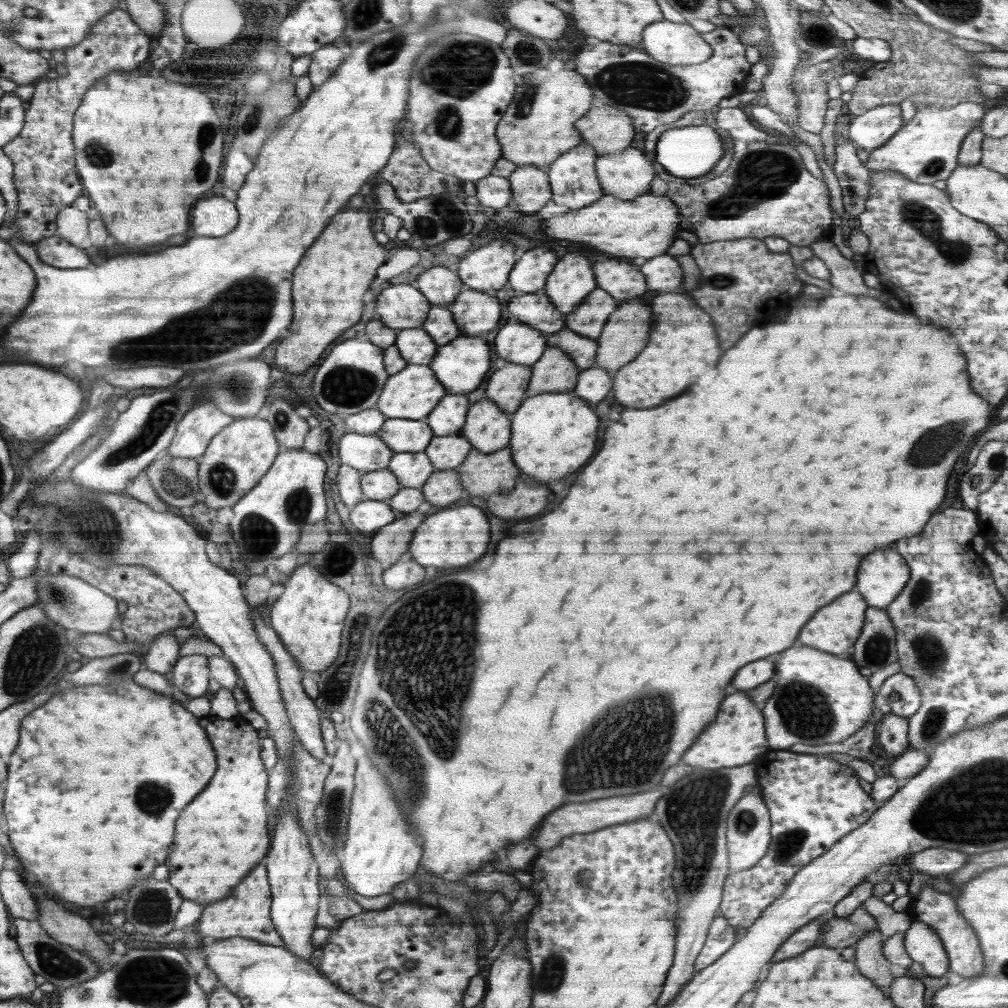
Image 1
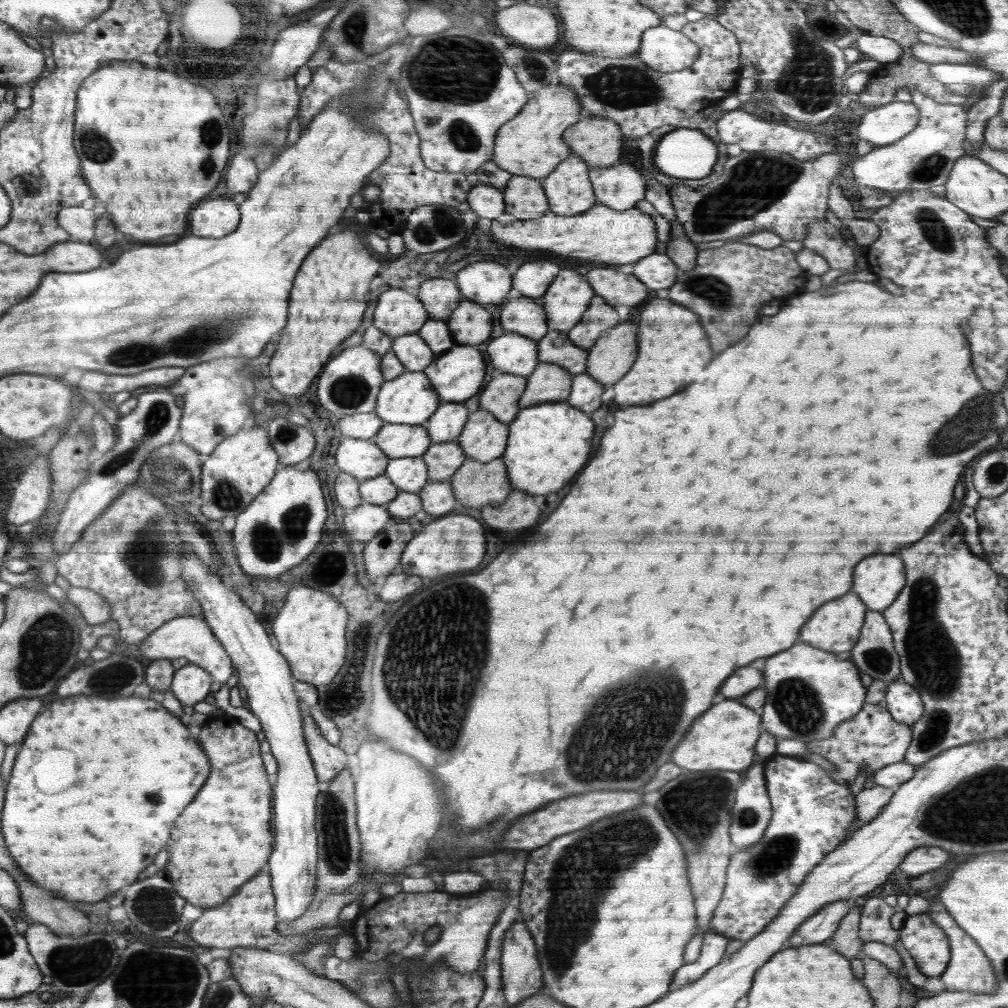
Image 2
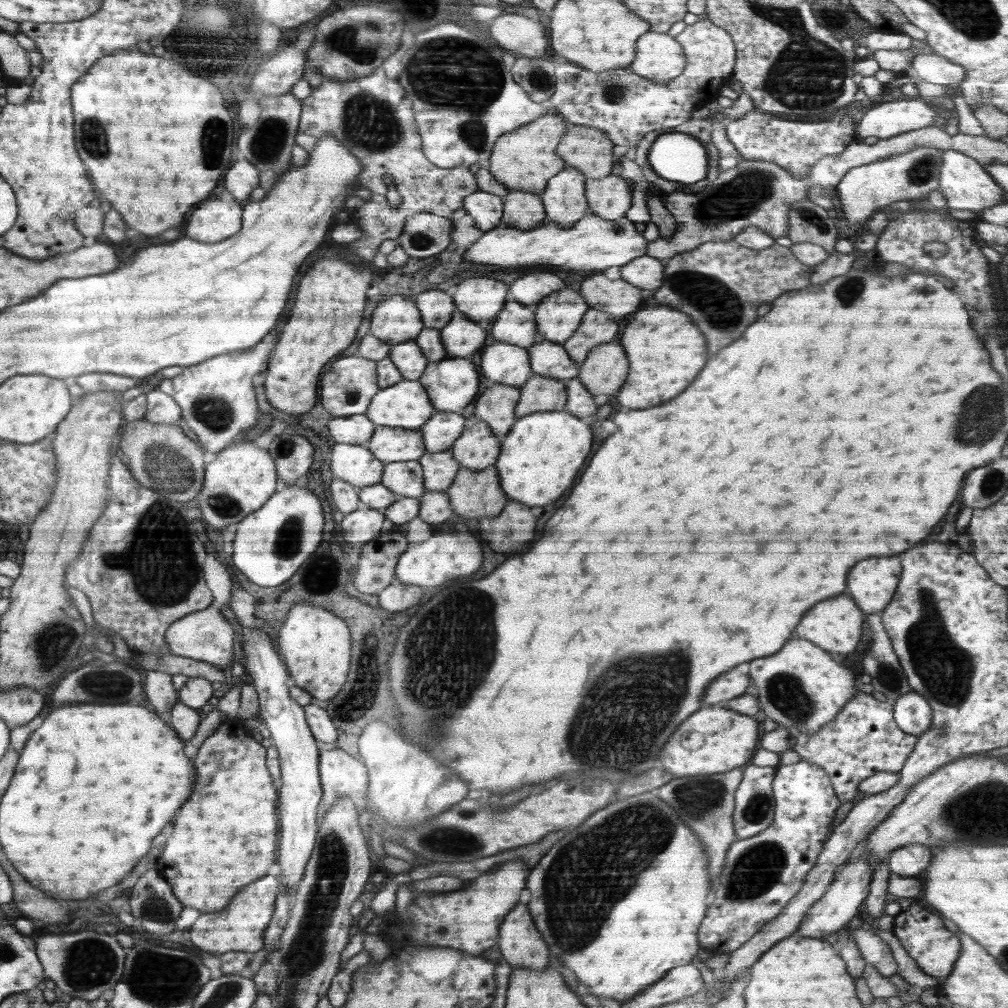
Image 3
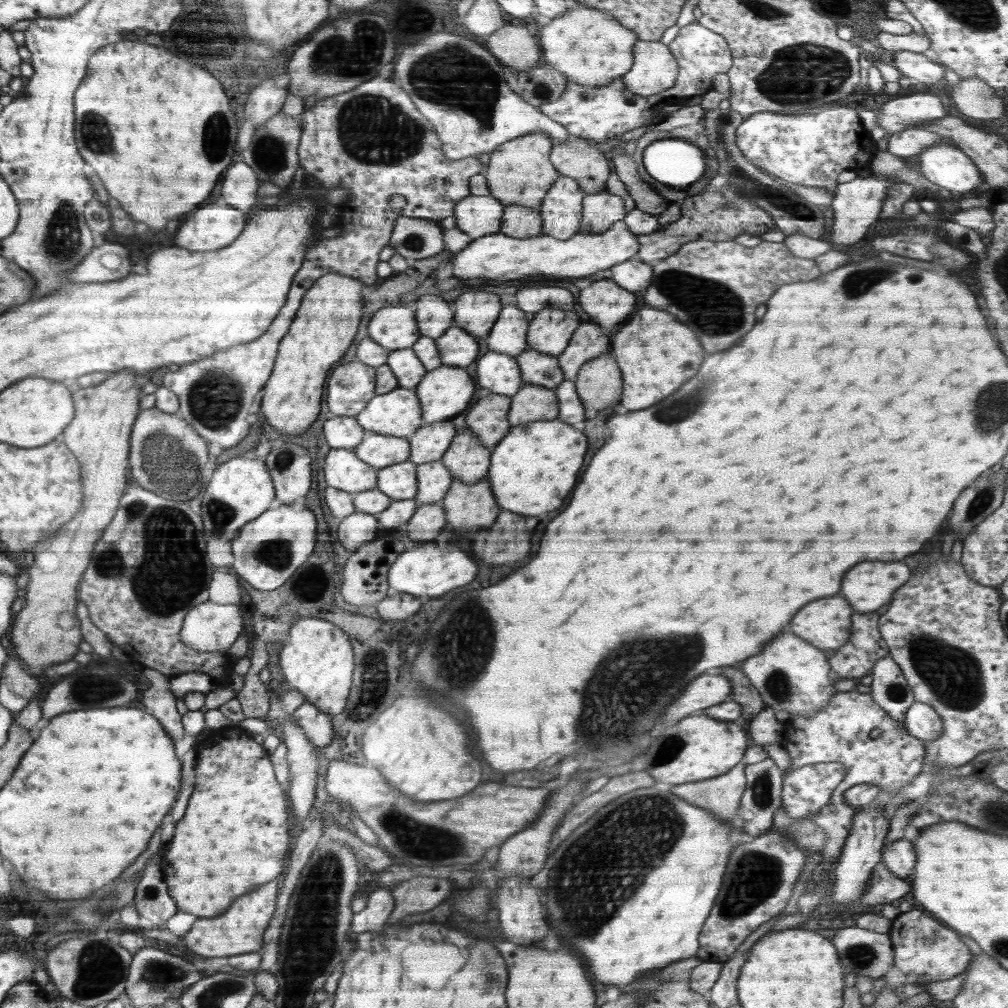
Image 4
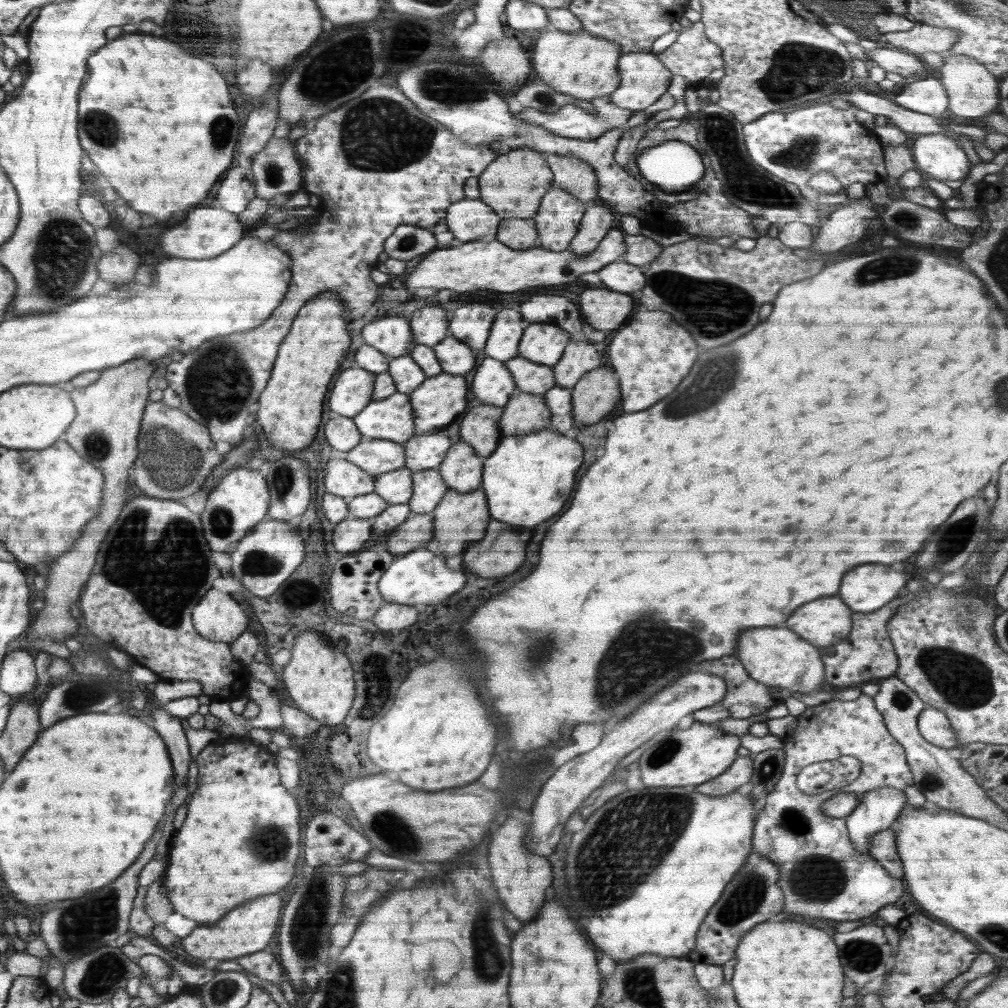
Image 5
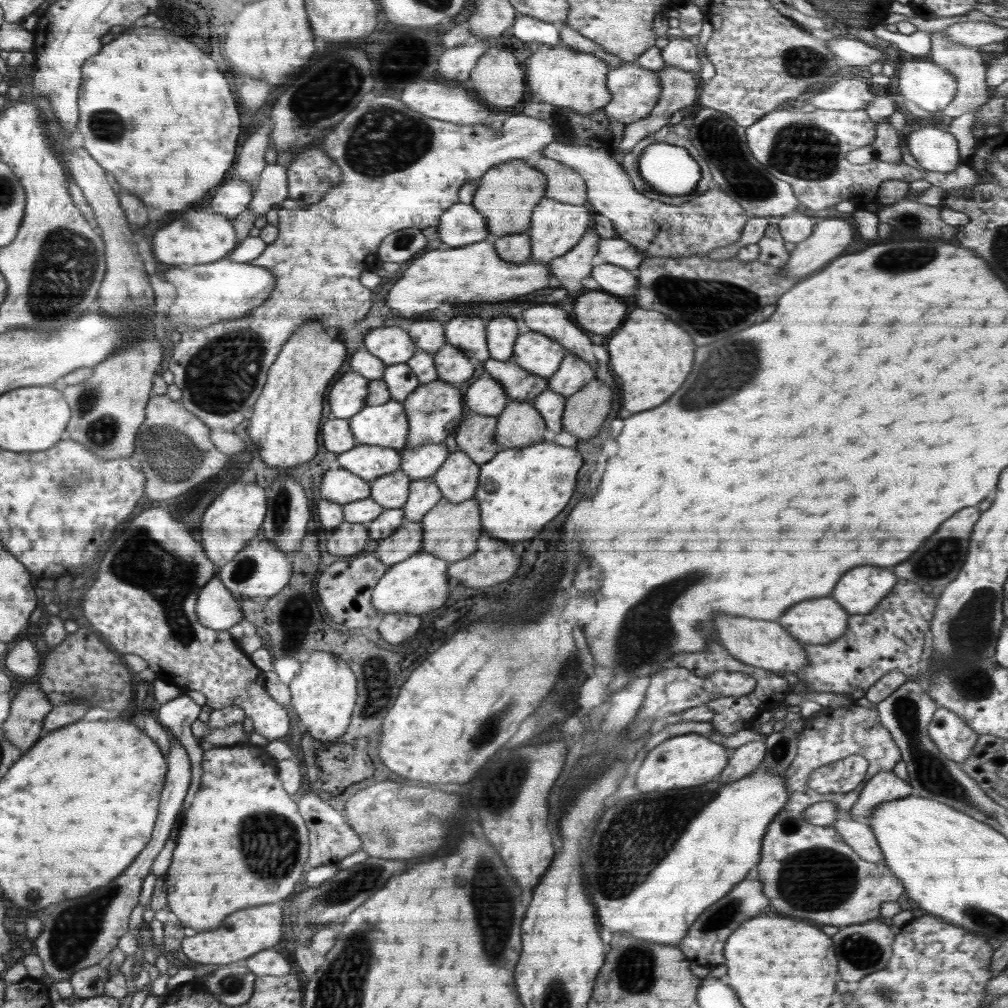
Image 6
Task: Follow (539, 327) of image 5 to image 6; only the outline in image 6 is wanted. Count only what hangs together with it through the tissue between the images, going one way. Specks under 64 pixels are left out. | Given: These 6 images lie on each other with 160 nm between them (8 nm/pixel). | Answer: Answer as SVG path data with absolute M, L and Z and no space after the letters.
M531 330L518 335L511 360L536 376L549 378L558 370L567 353L568 350L555 340Z

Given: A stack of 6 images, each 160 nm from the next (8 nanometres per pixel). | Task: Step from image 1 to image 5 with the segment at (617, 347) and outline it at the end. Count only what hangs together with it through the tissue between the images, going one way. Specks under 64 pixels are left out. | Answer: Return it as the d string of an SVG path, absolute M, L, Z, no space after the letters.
M595 368L584 374L572 388L573 420L590 426L600 422L614 408L620 386L612 368Z

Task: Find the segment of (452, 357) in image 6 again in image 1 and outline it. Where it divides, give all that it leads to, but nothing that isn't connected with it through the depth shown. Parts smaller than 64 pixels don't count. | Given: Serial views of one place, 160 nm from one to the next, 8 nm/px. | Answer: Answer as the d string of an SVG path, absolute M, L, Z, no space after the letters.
M468 290L456 297L450 310L459 332L468 336L484 336L498 324L502 305L494 293Z

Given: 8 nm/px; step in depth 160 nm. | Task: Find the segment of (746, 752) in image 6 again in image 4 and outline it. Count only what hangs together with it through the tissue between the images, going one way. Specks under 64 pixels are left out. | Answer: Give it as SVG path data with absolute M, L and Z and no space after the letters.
M739 762L720 776L674 786L672 794L678 794L678 798L711 812L734 827L738 825L737 812L746 781L745 764Z

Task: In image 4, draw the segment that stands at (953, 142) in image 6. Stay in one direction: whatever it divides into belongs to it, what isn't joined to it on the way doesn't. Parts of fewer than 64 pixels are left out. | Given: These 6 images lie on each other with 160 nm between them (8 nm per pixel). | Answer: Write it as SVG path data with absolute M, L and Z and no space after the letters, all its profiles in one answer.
M936 144L916 157L921 174L931 183L948 189L956 198L976 196L976 188L984 183L972 159L959 149Z

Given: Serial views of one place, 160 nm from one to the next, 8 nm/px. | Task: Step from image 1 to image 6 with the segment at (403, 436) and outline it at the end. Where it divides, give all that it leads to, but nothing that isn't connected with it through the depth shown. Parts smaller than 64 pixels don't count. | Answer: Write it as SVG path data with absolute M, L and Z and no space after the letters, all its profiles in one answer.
M356 445L337 455L335 466L357 474L362 480L373 482L381 476L400 469L398 450L378 445Z

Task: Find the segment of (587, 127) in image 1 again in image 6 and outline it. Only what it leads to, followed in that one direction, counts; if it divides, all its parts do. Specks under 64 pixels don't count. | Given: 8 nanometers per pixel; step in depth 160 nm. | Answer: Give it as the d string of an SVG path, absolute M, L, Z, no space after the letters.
M540 157L532 165L545 174L548 182L545 197L574 206L583 205L587 201L586 182L570 166L544 157Z

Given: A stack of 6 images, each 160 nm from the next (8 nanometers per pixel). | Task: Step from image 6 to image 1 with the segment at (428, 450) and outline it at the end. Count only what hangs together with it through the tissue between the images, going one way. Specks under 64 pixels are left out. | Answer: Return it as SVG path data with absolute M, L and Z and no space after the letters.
M447 394L427 417L433 435L457 434L464 426L469 410L467 395Z

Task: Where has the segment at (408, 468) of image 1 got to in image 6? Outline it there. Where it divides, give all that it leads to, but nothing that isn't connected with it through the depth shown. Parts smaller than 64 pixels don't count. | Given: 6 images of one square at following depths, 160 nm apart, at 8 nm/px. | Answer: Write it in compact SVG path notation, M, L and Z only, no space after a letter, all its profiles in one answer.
M398 469L371 482L369 497L385 509L402 509L409 495L410 483L408 475Z

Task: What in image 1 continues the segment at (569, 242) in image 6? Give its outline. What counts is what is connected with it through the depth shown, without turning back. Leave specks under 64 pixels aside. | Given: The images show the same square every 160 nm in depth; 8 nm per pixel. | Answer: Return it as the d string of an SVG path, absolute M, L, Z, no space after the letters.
M582 142L570 151L560 155L547 170L552 200L556 204L567 206L571 211L582 209L604 196L602 185L598 181L595 162L598 156L592 145Z

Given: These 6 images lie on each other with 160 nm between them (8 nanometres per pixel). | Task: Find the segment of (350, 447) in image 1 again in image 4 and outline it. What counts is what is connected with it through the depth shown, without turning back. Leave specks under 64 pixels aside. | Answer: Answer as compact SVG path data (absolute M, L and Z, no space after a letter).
M332 448L326 456L326 484L352 494L373 489L379 469L360 460L352 449Z

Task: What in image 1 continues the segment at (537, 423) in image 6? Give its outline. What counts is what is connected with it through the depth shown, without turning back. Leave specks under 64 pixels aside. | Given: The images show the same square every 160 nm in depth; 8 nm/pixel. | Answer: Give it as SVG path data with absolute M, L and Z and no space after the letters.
M555 346L547 347L542 356L531 365L531 379L526 389L525 399L546 392L571 392L577 383L579 372L579 368L563 350Z

